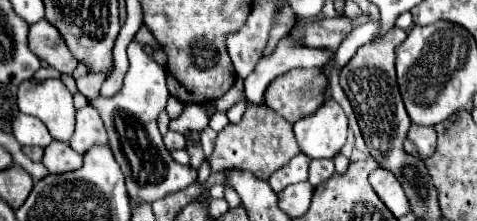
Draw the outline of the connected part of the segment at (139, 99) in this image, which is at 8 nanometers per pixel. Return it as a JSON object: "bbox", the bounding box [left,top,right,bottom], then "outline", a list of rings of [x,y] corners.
{"bbox":[91,40,197,204],"outline":[[[133,40],[127,47],[129,68],[124,77],[123,88],[113,98],[97,98],[91,102],[105,122],[109,134],[109,146],[125,174],[125,186],[129,198],[133,202],[145,200],[149,204],[159,198],[173,194],[175,190],[183,190],[195,182],[197,172],[189,166],[181,166],[173,162],[169,150],[163,144],[163,138],[157,128],[157,116],[165,110],[165,102],[169,98],[165,68],[155,64],[143,50],[143,42]]]}

